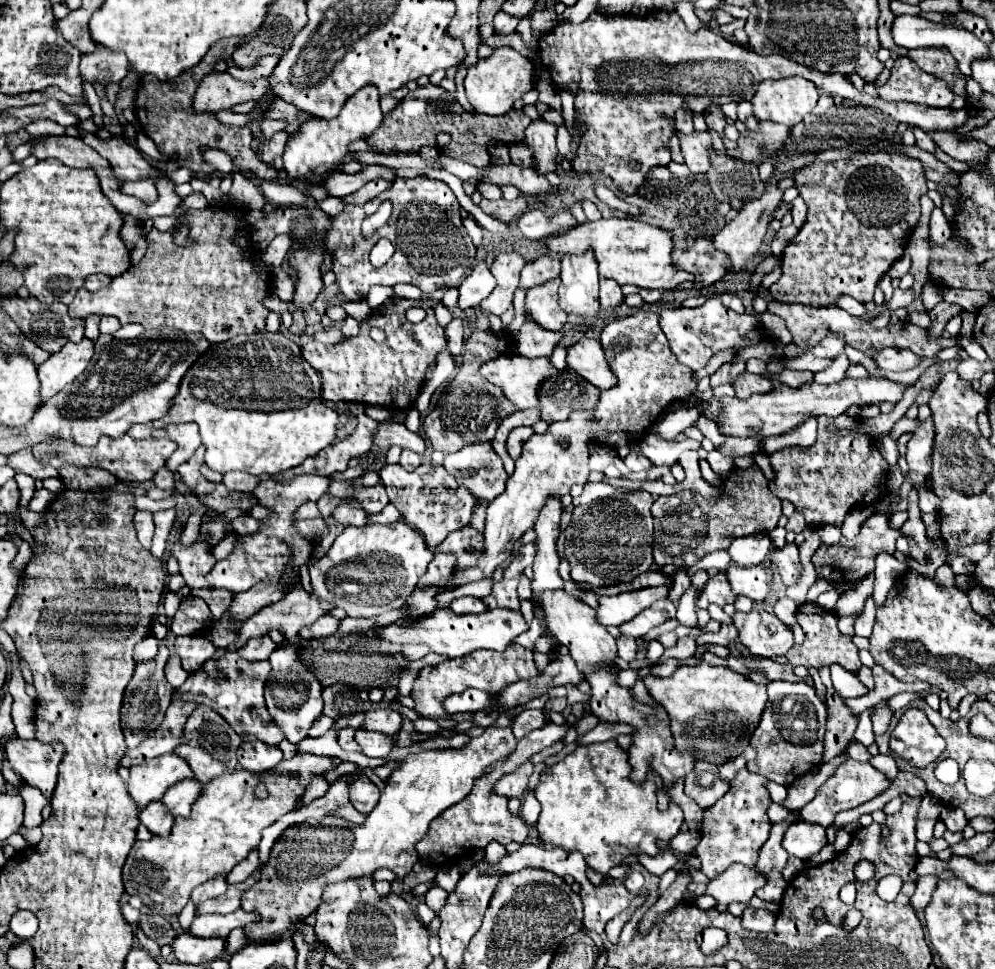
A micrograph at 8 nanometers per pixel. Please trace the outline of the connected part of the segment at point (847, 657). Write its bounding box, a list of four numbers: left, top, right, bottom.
[773,602,861,672]

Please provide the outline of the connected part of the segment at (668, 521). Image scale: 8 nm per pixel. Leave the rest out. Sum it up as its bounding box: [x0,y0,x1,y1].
[651,466,781,566]

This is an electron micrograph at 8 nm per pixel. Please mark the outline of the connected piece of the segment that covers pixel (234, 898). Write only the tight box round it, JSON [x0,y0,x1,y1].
[195,868,259,916]

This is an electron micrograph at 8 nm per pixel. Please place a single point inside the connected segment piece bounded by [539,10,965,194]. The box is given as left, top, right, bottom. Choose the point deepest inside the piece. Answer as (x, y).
(642, 69)

